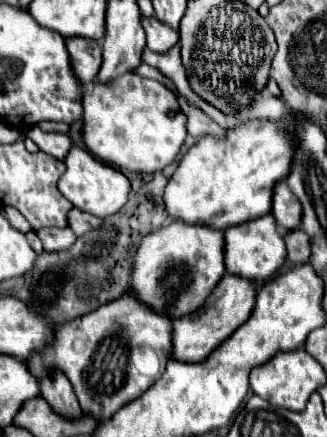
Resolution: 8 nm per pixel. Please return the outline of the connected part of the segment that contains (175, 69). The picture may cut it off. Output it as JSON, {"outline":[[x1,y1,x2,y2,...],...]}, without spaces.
{"outline":[[176,43,174,49,166,51,166,53,144,51,144,53,142,53,142,61,148,63,148,65,158,67,166,77,170,77,170,79,174,81,174,85,178,87,178,91,186,97,190,104,201,108,221,127,224,127,227,132,230,131,230,129,236,129,235,123,232,119,228,119,222,111,201,99,191,89,189,81,186,79,186,71,184,71,182,61,180,61,180,43]]}

